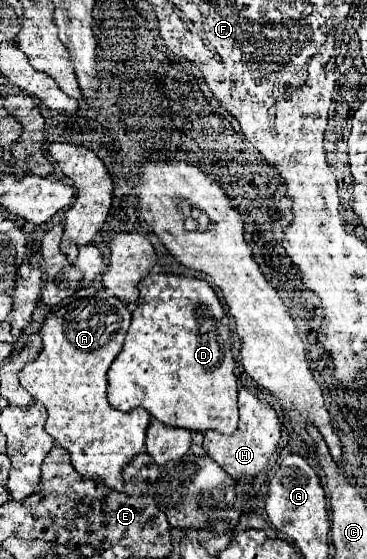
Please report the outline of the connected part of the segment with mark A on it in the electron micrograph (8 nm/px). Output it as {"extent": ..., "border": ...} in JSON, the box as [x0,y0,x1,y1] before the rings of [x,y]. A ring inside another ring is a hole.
{"extent":[20,289,150,489],"border":[[[78,289],[72,293],[68,299],[64,299],[56,311],[52,311],[42,329],[42,351],[38,359],[30,361],[24,365],[20,371],[20,383],[30,395],[40,401],[46,407],[48,419],[46,419],[46,433],[54,437],[54,441],[64,447],[70,453],[74,469],[92,481],[100,481],[112,489],[122,489],[122,469],[124,465],[138,453],[144,451],[144,441],[146,441],[146,427],[150,423],[150,415],[146,409],[136,409],[130,413],[116,411],[110,407],[106,399],[106,373],[120,353],[128,325],[130,325],[130,309],[118,301],[118,297],[104,295],[104,289]]]}

